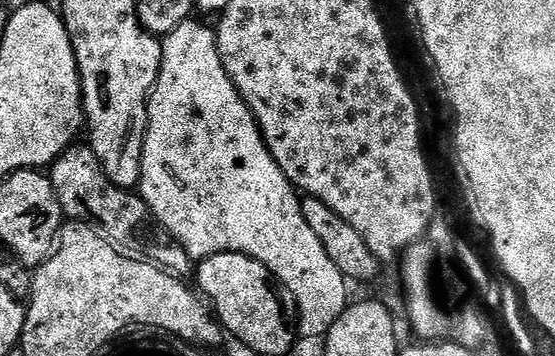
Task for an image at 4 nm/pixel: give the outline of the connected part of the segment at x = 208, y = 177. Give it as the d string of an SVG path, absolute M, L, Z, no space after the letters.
M188 20L181 23L177 28L173 28L173 32L169 32L162 39L163 59L161 60L161 68L154 88L149 91L147 100L147 134L143 138L143 159L141 160L141 176L137 187L138 193L148 210L153 212L155 219L175 237L175 241L181 244L181 248L185 248L185 252L189 252L191 259L202 260L214 254L244 254L261 264L265 264L265 268L269 268L269 272L280 287L293 296L297 307L298 333L305 337L325 336L349 305L349 299L347 299L348 279L343 277L342 272L337 268L337 264L333 264L333 260L329 260L329 252L325 252L321 240L317 240L313 228L309 228L309 223L305 221L303 215L300 195L285 176L285 172L281 172L277 160L273 160L273 156L261 136L259 126L255 122L255 117L251 115L251 110L243 103L243 98L237 92L233 80L229 80L229 72L225 72L225 64L221 64L221 52L219 51L216 31L212 27L210 30L209 27L202 26L201 23L195 21Z

